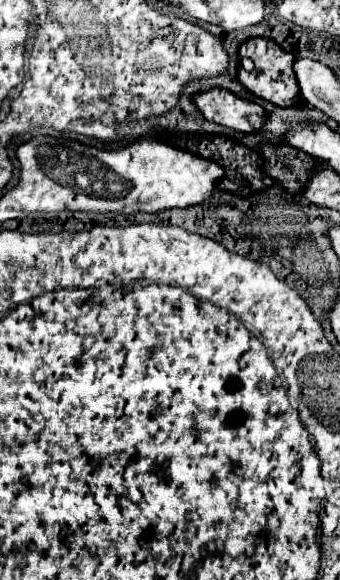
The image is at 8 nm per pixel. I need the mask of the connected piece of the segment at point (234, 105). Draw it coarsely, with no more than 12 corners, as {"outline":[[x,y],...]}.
{"outline":[[226,89],[192,101],[208,121],[246,135],[268,117]]}

